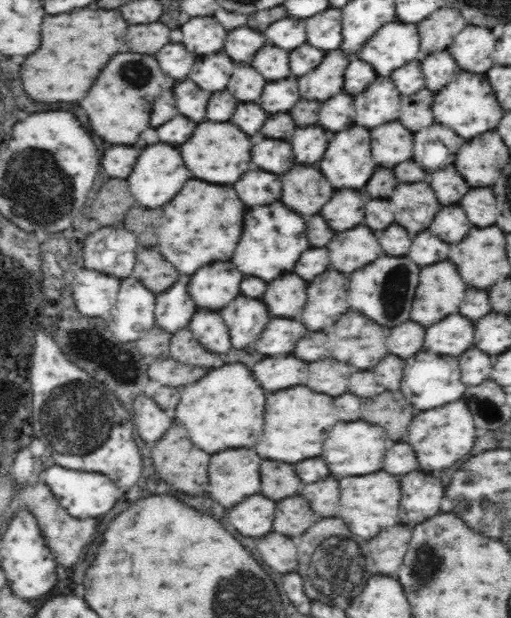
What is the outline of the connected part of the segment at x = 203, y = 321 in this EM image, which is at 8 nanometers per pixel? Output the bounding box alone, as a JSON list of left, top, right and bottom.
[189,309,231,353]

